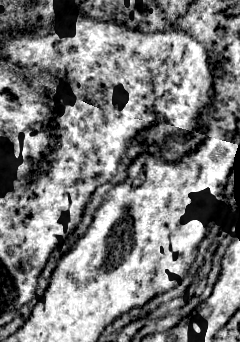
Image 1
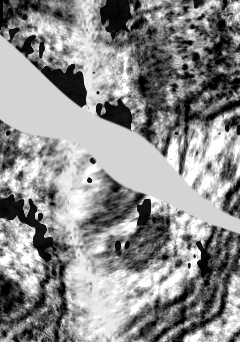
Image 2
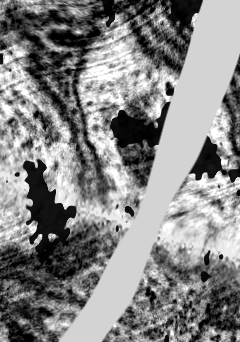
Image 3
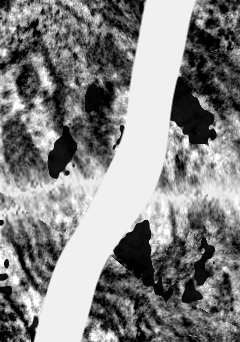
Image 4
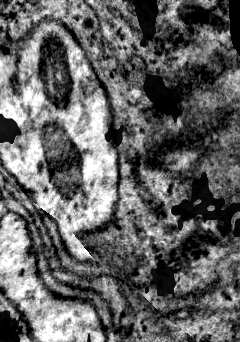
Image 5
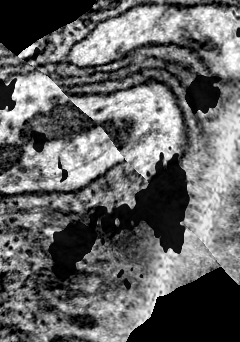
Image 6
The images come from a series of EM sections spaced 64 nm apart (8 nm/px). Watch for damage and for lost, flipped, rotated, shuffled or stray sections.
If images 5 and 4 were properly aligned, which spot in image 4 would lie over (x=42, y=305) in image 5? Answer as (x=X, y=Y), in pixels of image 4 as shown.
(x=36, y=290)

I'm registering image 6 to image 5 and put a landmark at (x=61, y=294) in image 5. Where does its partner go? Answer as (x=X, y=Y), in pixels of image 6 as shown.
(x=194, y=42)

